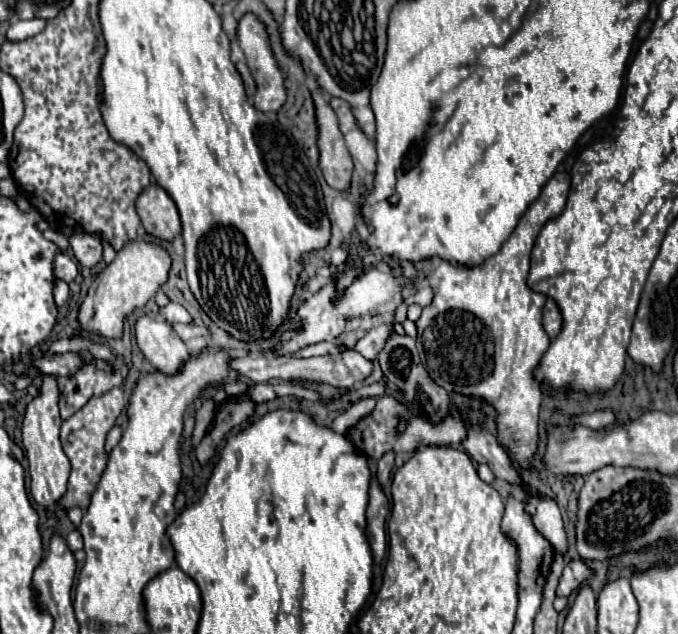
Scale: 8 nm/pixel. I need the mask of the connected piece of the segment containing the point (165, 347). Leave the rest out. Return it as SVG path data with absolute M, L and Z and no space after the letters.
M150 315L138 317L136 341L152 367L162 373L176 373L188 359L184 341L178 337L172 323L168 321L156 321Z

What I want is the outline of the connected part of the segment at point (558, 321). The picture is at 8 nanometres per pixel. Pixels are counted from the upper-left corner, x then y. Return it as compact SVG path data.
M548 299L546 305L544 305L544 315L542 315L542 325L544 325L544 331L548 333L550 339L554 339L558 333L560 333L560 327L562 327L562 317L560 317L560 311L558 311L558 305Z

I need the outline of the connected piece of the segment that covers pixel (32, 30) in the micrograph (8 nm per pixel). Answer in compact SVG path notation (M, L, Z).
M30 19L30 21L14 21L10 27L8 27L8 41L24 41L24 39L30 39L32 35L40 33L44 29L44 19Z

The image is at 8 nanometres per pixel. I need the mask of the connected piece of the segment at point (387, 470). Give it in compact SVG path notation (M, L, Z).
M388 451L388 453L384 453L384 455L378 459L378 483L380 483L382 487L386 485L386 481L388 481L390 475L392 475L394 457L396 457L396 453L394 453L394 451Z

